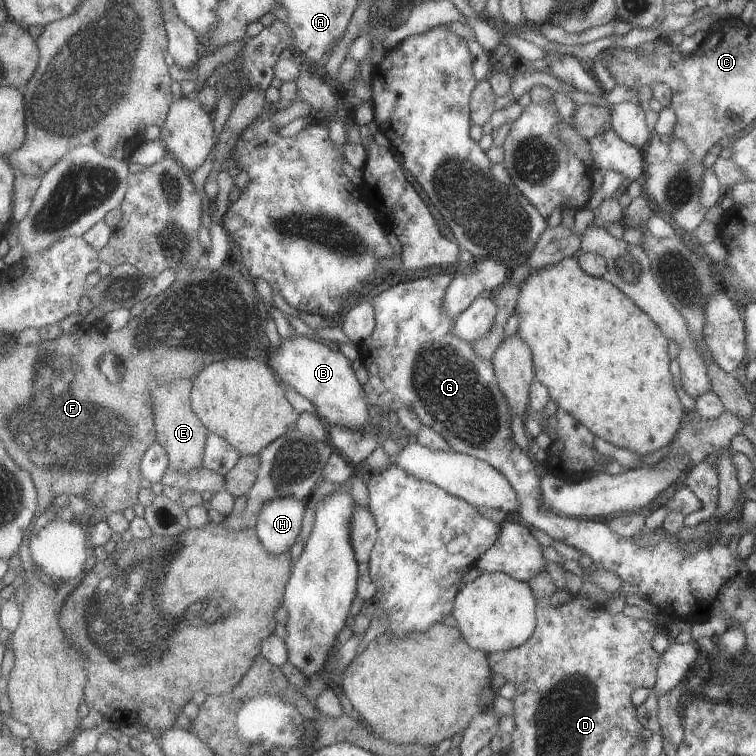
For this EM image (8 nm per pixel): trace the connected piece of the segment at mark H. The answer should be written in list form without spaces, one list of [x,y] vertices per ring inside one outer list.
[[[298,498],[270,500],[260,512],[257,533],[270,554],[286,554],[303,536],[307,501]]]

